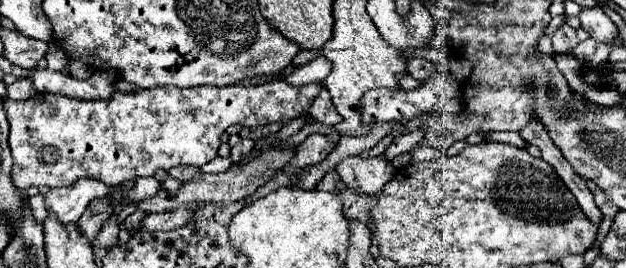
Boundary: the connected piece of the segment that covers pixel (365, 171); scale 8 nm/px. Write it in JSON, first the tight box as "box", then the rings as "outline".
{"box":[336,155,394,195],"outline":[[[356,155],[340,161],[336,165],[336,171],[352,191],[380,195],[386,179],[390,179],[394,173],[394,167],[390,167],[384,155],[366,157],[366,159]]]}

